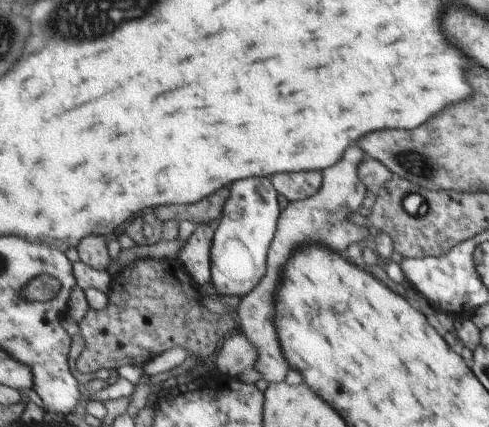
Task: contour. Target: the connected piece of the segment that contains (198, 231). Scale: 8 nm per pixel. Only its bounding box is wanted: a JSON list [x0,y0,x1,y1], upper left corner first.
[177,225,215,285]

